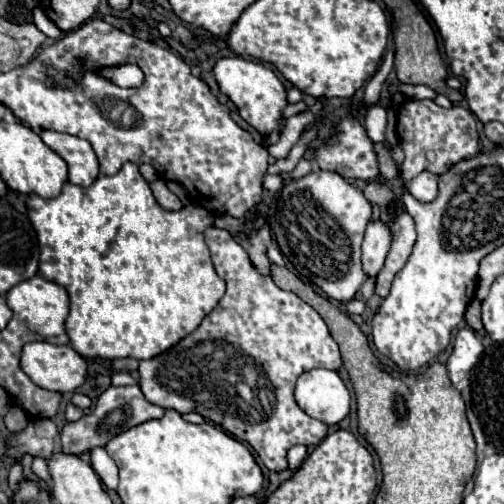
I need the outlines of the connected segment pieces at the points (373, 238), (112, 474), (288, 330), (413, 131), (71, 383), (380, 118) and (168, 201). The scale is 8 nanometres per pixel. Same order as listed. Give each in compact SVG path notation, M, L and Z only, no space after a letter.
M372 221L366 229L366 237L362 243L362 263L366 275L372 277L378 275L378 271L384 267L390 243L392 243L390 225L384 221Z
M100 447L92 449L90 457L92 457L92 467L98 473L98 477L102 479L102 483L108 489L116 489L118 487L118 467L116 467L114 459Z
M210 227L204 237L212 261L216 261L216 273L226 281L226 293L194 333L184 337L166 353L140 361L140 389L150 403L160 405L162 409L174 409L178 413L196 411L222 425L236 439L250 443L270 471L282 471L288 467L286 453L292 445L302 443L306 447L314 447L328 433L326 423L306 415L294 401L296 379L304 371L316 367L338 371L342 367L340 351L322 317L298 295L280 289L268 275L260 275L252 267L246 251L228 235L228 231Z
M408 99L402 103L398 111L396 133L406 155L402 165L402 175L406 183L422 171L442 175L460 159L468 159L478 153L476 117L472 115L470 109L464 109L460 105L444 109L438 107L432 99L424 99L424 101Z
M34 341L28 343L22 349L22 361L20 361L24 373L40 387L48 389L48 391L60 391L60 393L68 393L78 389L88 375L88 363L86 359L74 351L72 345L52 345L46 341Z
M370 107L366 115L366 133L374 143L382 143L386 131L386 109L384 107Z
M156 179L150 183L150 189L156 197L156 201L164 207L164 209L182 209L182 203L180 199L166 187L166 183L162 179Z

